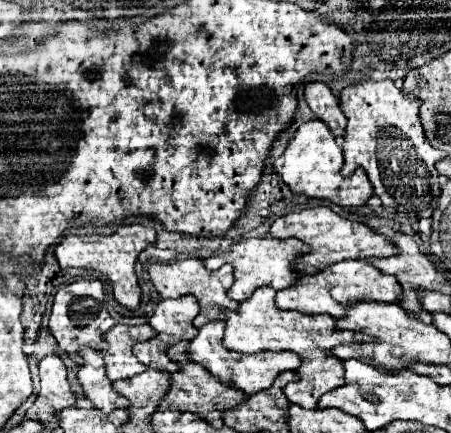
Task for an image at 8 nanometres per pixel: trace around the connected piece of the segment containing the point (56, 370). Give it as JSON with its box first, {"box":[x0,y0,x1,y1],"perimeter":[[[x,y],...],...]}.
{"box":[40,355,76,411],"perimeter":[[[46,355],[40,363],[40,401],[60,411],[76,403],[76,395],[70,391],[66,381],[66,367],[58,355]]]}

